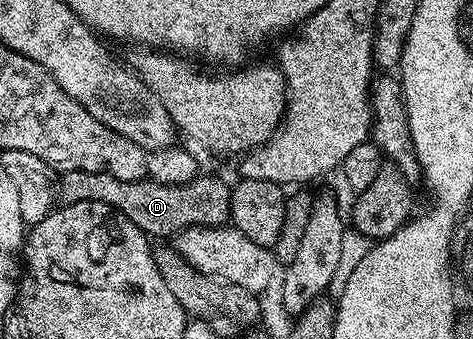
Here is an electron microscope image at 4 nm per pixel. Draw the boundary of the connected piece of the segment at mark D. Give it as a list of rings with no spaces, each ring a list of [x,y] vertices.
[[[64,171],[60,178],[60,199],[63,204],[100,201],[119,211],[147,237],[173,237],[186,227],[221,227],[230,217],[231,184],[206,173],[199,174],[197,179],[187,183],[155,183],[149,177],[140,181],[120,181],[120,177],[112,177],[107,171]]]

